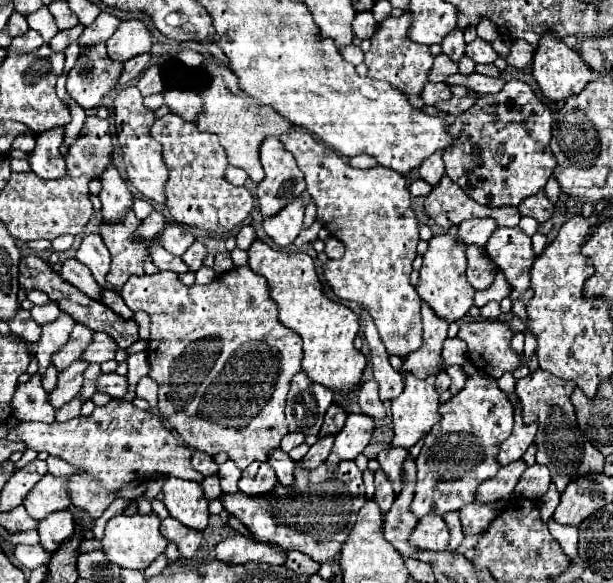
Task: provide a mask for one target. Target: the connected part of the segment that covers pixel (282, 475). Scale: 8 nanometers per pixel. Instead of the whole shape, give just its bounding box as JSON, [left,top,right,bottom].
[269,448,295,486]

